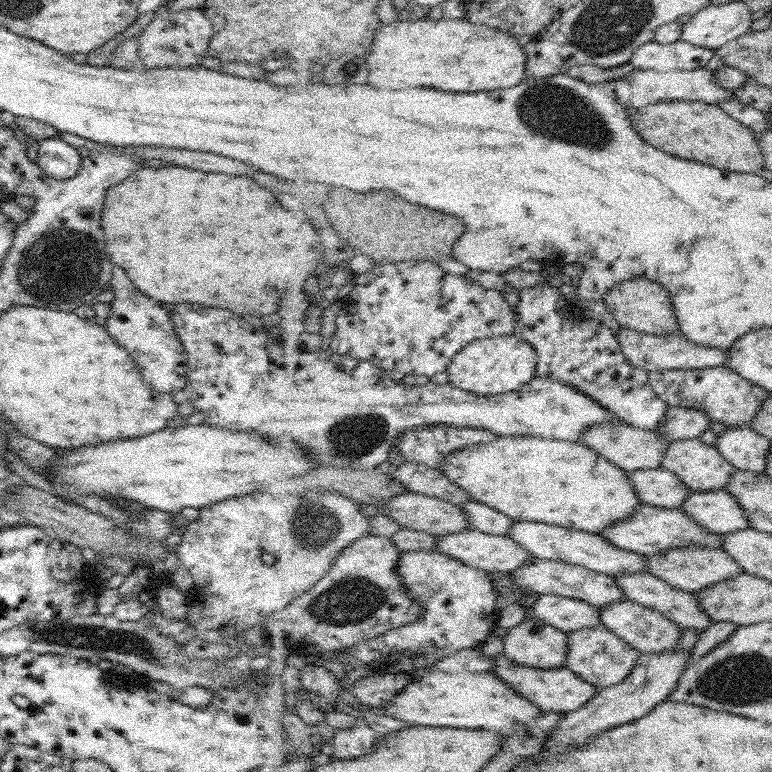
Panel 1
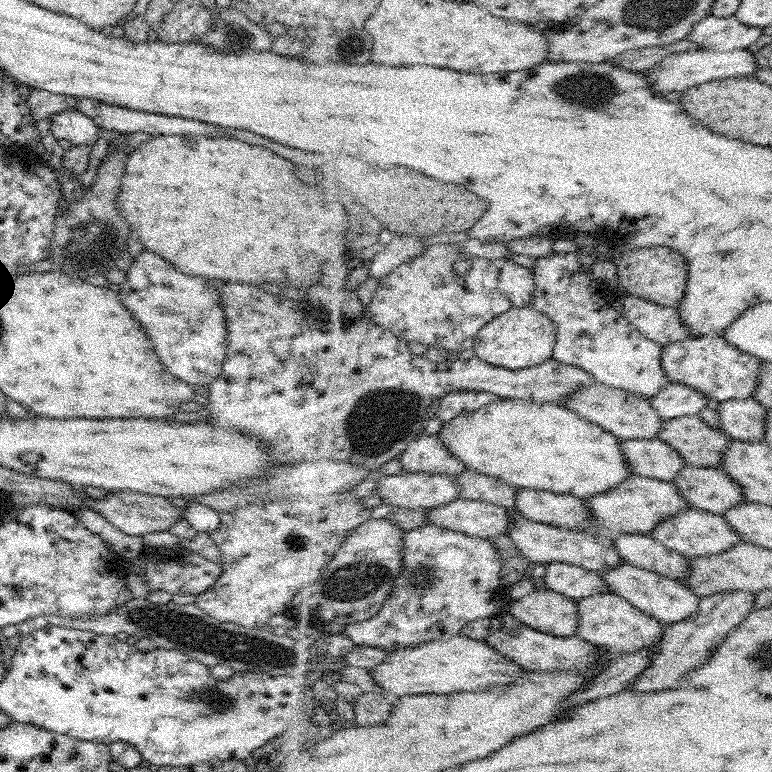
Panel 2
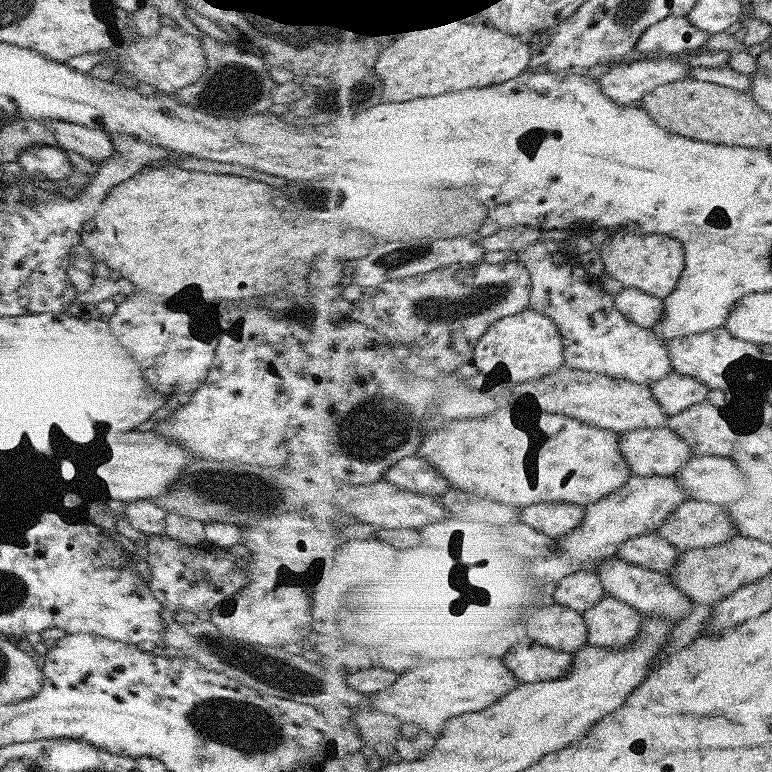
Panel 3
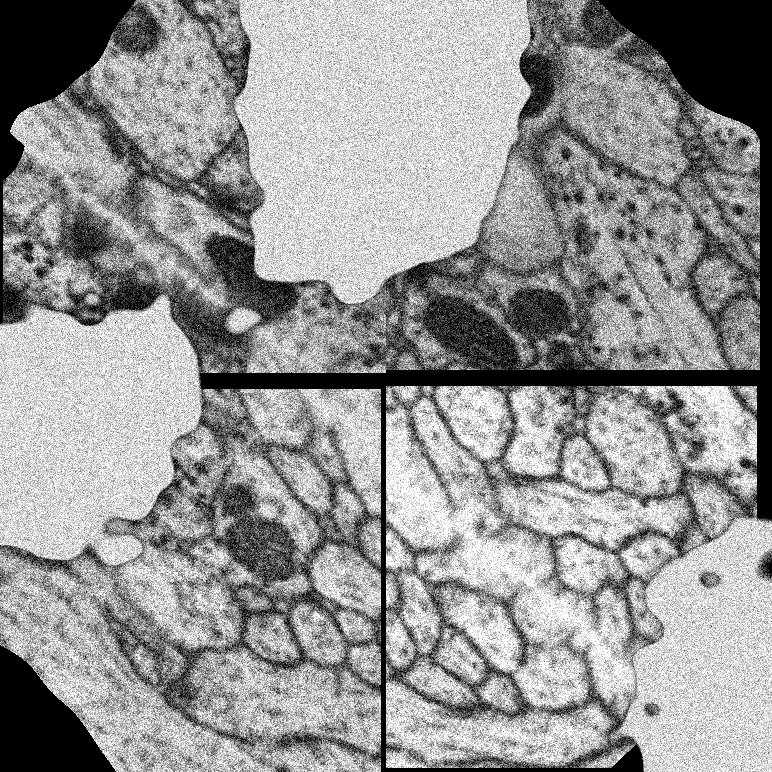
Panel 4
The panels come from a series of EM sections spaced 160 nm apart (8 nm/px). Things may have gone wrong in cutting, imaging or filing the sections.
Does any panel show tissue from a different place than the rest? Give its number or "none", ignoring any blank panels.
none

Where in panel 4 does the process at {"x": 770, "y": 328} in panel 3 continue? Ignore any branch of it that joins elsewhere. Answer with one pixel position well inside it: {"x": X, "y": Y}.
{"x": 656, "y": 561}

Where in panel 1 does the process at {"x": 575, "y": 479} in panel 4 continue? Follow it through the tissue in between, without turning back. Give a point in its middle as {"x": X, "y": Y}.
{"x": 672, "y": 351}

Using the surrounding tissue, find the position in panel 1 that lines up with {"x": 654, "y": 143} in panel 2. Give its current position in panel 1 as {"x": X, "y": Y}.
{"x": 603, "y": 165}

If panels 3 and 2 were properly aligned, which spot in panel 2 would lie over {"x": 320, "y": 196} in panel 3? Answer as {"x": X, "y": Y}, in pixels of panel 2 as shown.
{"x": 314, "y": 169}

